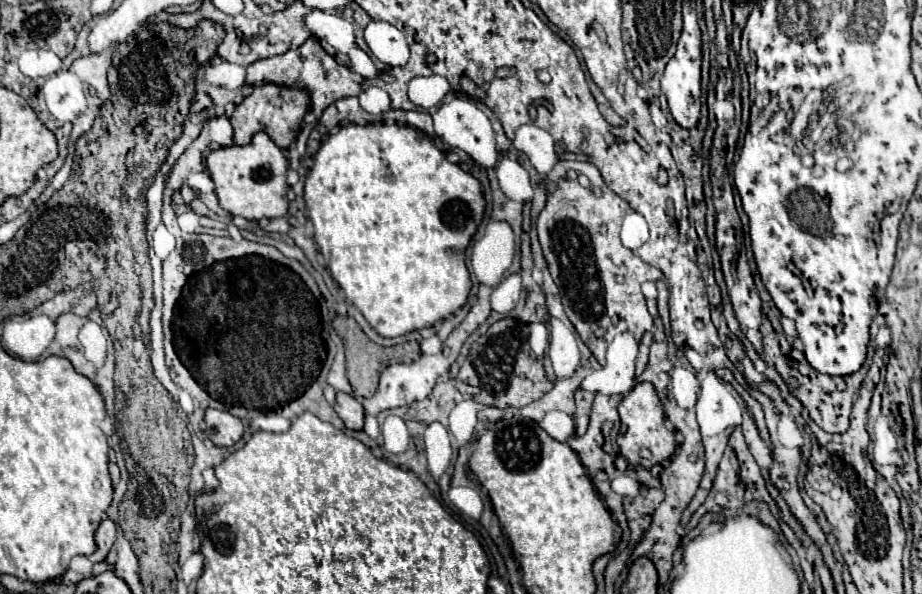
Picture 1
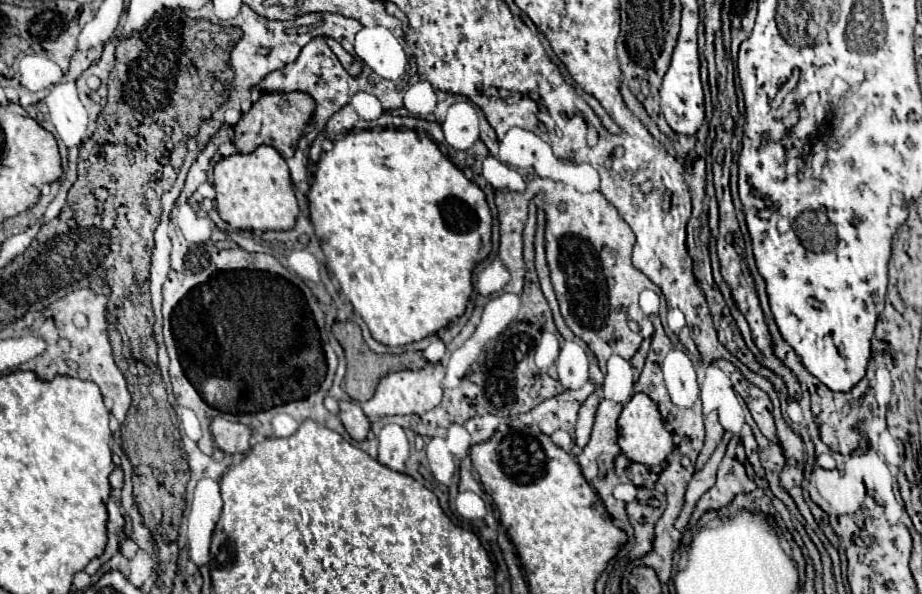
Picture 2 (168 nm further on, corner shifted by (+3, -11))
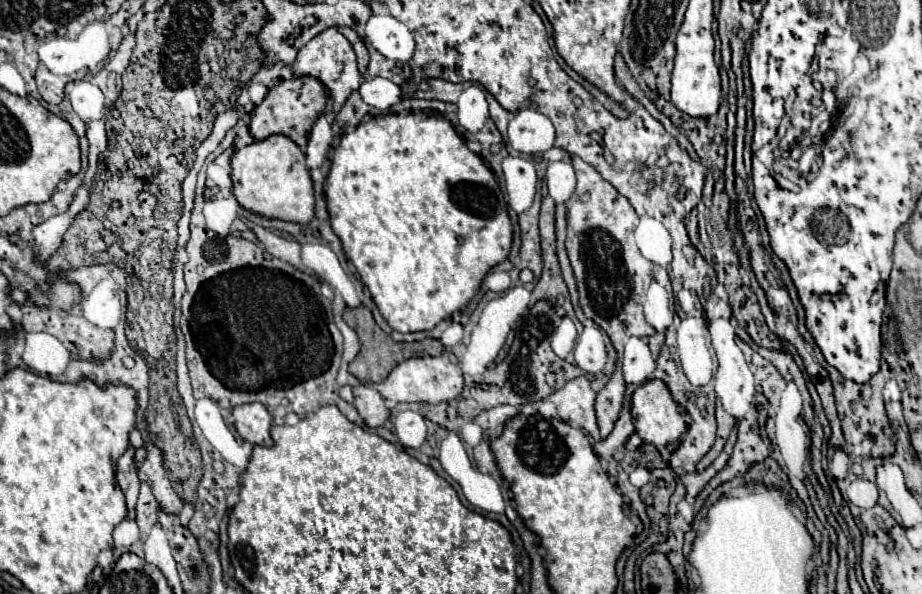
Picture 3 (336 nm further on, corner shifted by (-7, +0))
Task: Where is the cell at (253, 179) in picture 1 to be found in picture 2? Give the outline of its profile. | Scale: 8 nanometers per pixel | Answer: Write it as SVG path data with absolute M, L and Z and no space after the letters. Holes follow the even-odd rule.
M259 145L249 155L223 157L213 171L213 187L217 191L219 217L233 229L259 229L259 231L285 231L295 225L299 205L293 193L291 177L285 159L269 145Z

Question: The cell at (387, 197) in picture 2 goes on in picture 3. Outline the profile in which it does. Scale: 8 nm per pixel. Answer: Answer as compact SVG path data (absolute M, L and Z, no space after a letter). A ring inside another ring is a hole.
M417 110L417 112L401 112L401 114L383 114L383 116L371 118L369 122L361 122L353 132L343 134L339 146L335 148L335 156L331 160L331 172L327 176L325 198L327 198L329 216L331 216L331 226L335 234L341 238L347 258L355 264L357 274L361 276L363 284L369 288L373 302L377 304L383 318L397 332L433 330L441 320L449 318L453 312L467 306L467 302L477 294L485 274L509 256L509 250L513 244L513 224L511 224L505 198L501 194L501 188L493 172L487 168L487 164L483 162L479 154L467 148L465 140L455 132L453 124L439 112Z

